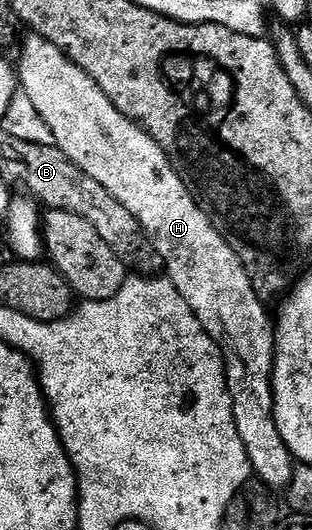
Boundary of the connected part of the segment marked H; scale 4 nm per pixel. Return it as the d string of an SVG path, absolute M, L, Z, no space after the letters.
M33 32L27 33L27 38L21 39L22 51L16 61L16 73L20 83L20 90L25 93L36 112L43 117L44 123L52 130L55 145L61 149L68 159L72 160L79 169L102 184L136 216L142 226L142 231L150 240L155 255L166 265L165 277L180 292L180 296L192 308L196 320L208 332L210 339L222 349L222 357L226 364L226 383L228 392L232 396L232 416L236 420L236 432L240 432L240 440L244 440L244 452L248 452L251 471L256 475L257 481L270 487L271 491L285 491L287 484L292 480L292 472L296 459L290 449L284 444L280 436L280 428L276 428L274 415L274 331L275 323L272 314L266 311L267 303L252 288L252 280L240 260L236 256L234 247L214 227L208 215L196 204L196 200L188 192L184 180L175 172L174 165L168 156L152 140L147 130L142 129L137 122L124 116L104 96L104 92L66 55L56 44L44 40L44 36Z

